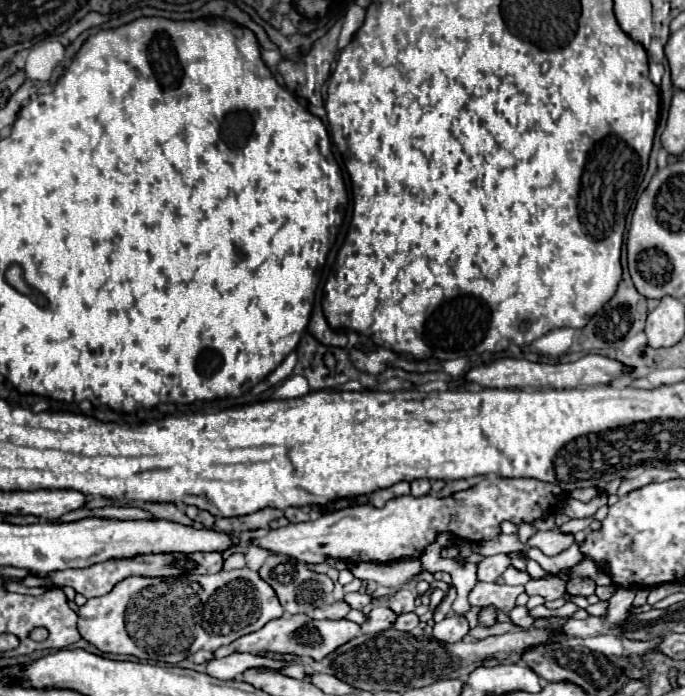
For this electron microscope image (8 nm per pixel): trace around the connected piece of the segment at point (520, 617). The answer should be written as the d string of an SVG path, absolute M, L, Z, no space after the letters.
M515 606L511 612L507 612L509 620L513 626L521 628L521 630L531 630L533 628L533 622L535 618L529 614L529 608L527 606Z

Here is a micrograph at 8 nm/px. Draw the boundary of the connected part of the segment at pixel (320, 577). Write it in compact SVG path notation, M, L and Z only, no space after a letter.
M281 554L269 556L265 560L265 564L261 566L259 574L263 580L267 580L273 586L273 590L279 596L281 606L289 614L297 614L297 612L311 614L315 608L319 608L323 604L323 592L325 592L325 598L331 596L331 592L333 592L333 582L327 574L317 574L317 572L309 570L307 564L303 564L295 558L289 558L289 556L281 556Z

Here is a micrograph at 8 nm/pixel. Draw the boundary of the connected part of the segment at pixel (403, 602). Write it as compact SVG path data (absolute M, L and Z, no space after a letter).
M403 588L403 590L399 590L395 596L391 596L391 600L387 602L387 606L389 606L391 610L395 610L397 614L405 614L405 612L413 612L413 610L415 610L413 600L415 600L413 592L407 590L407 588Z

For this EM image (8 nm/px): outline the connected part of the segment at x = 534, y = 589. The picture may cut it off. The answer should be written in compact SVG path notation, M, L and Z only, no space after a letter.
M551 574L551 578L529 580L525 584L525 590L527 590L527 594L539 594L545 600L555 600L555 586L565 586L565 582L559 578L559 574Z

